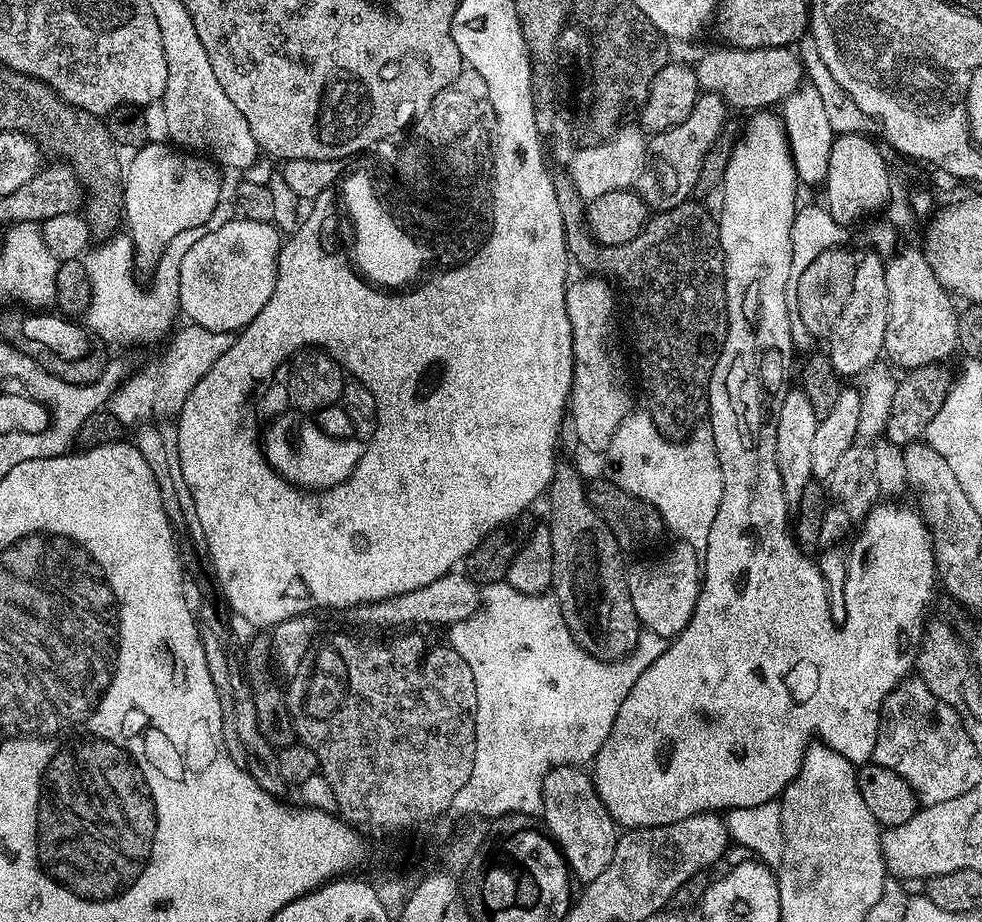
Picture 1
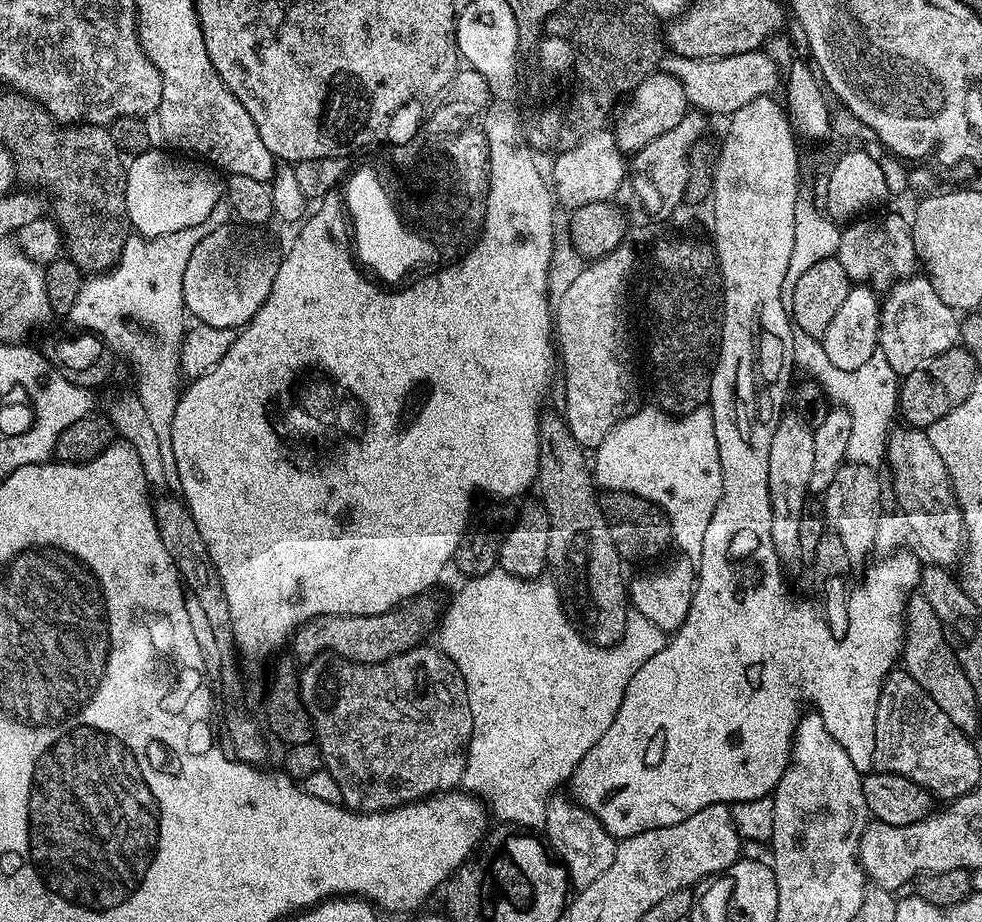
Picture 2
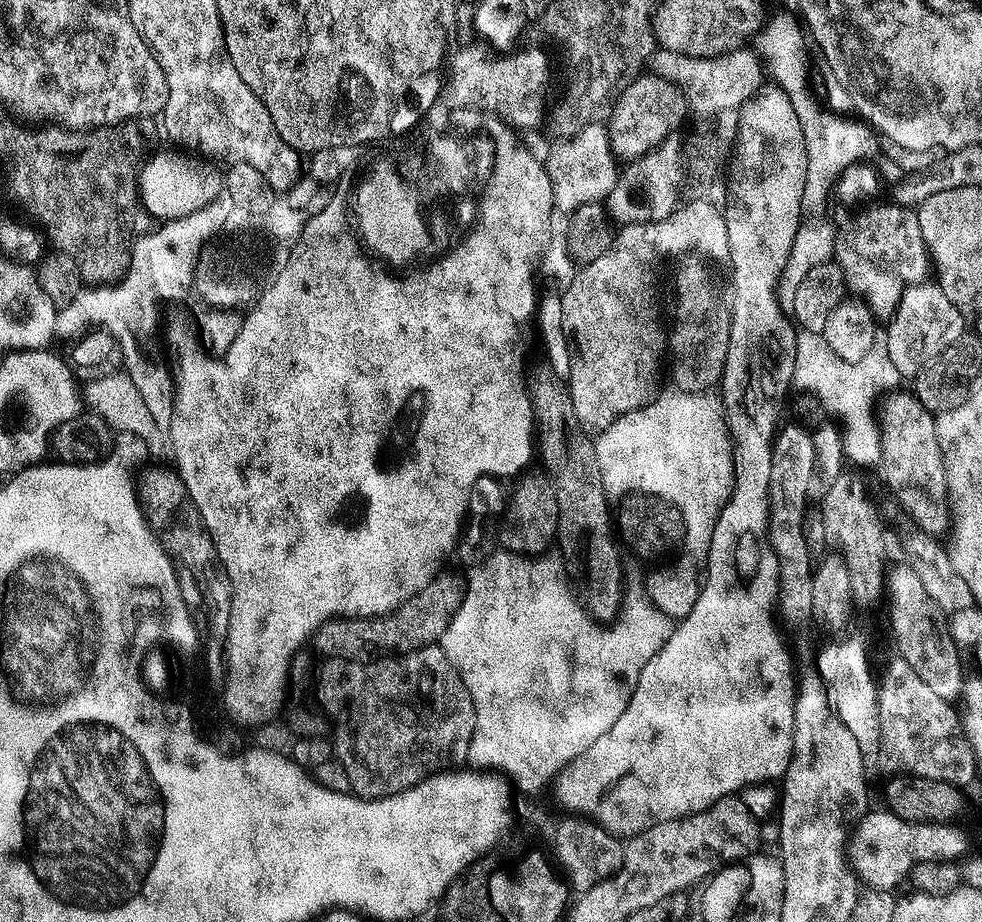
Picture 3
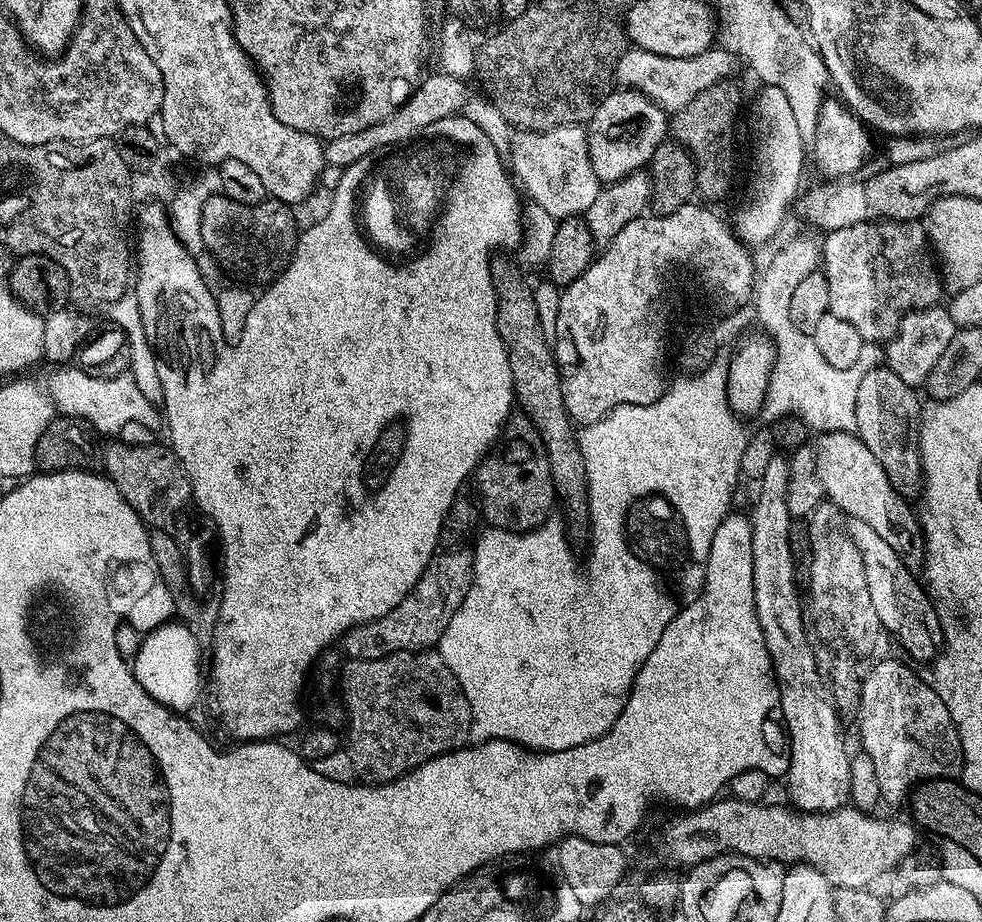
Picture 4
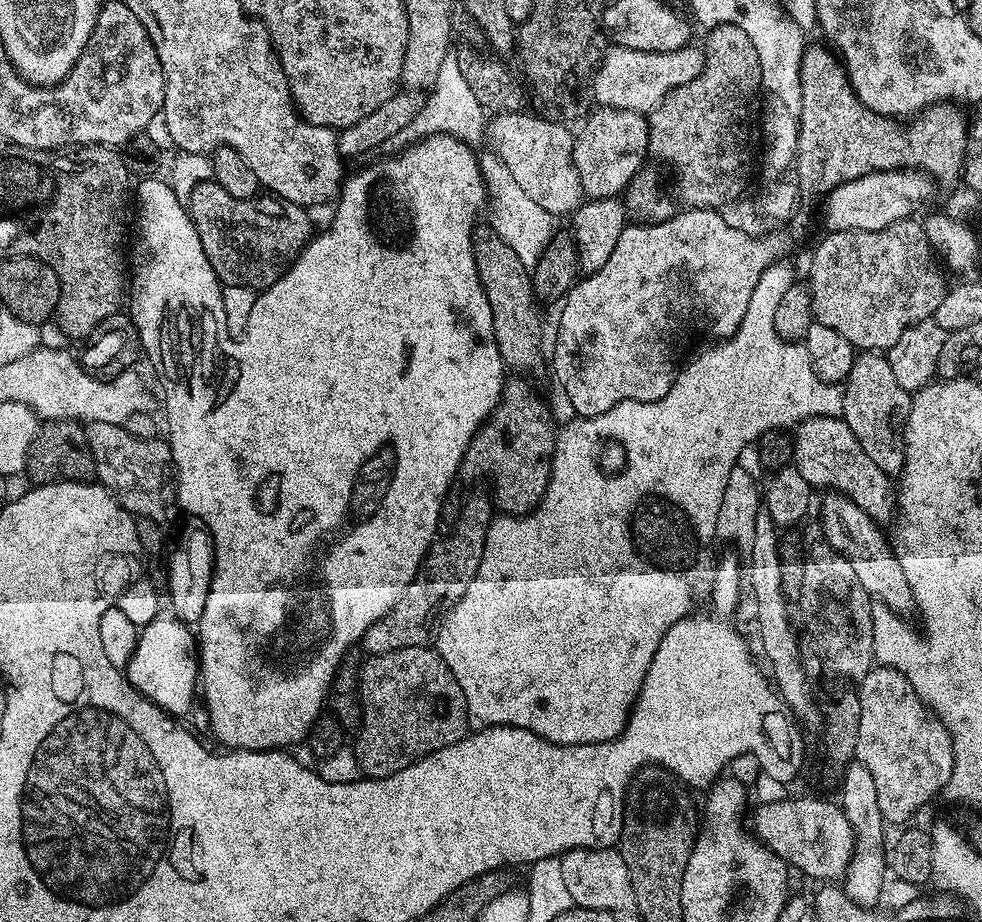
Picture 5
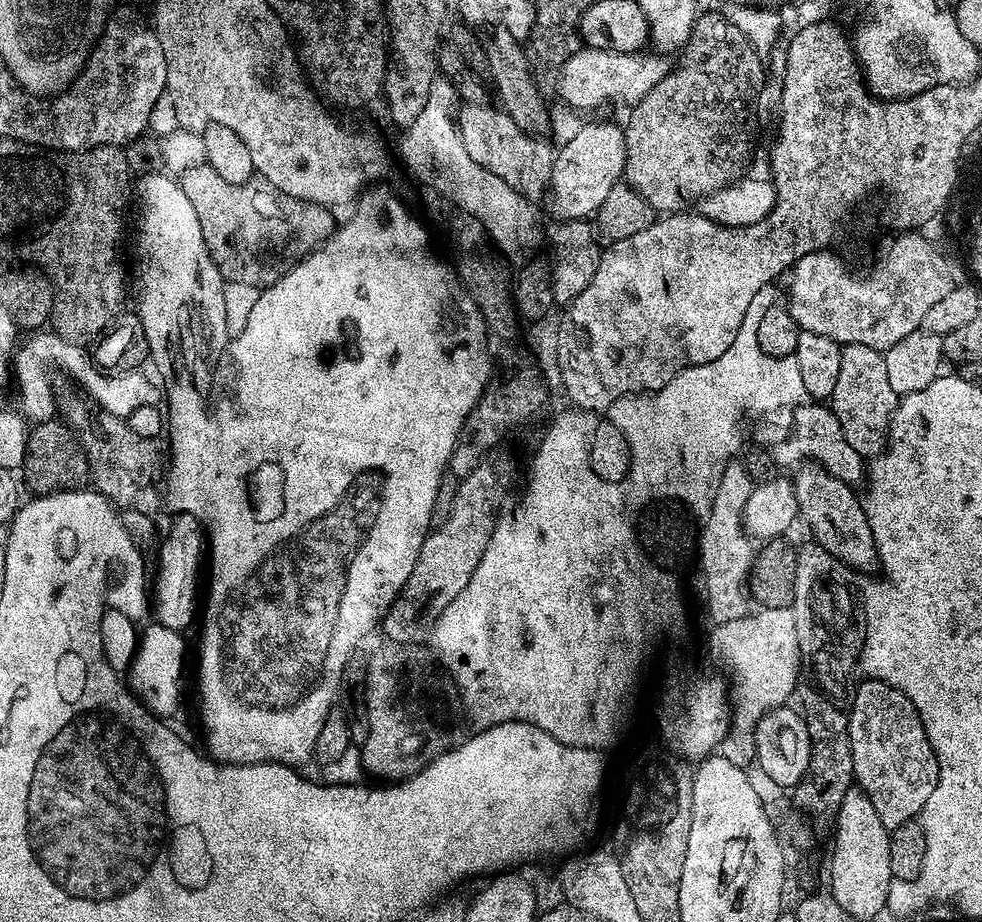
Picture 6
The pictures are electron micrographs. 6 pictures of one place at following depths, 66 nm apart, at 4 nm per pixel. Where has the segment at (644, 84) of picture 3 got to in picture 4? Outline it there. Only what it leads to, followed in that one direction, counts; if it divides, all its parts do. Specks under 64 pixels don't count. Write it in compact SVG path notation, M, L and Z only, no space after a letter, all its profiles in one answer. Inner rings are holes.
M625 88L609 91L586 126L588 153L596 177L602 184L609 184L641 171L649 165L657 146L665 141L669 130L667 113L648 96Z

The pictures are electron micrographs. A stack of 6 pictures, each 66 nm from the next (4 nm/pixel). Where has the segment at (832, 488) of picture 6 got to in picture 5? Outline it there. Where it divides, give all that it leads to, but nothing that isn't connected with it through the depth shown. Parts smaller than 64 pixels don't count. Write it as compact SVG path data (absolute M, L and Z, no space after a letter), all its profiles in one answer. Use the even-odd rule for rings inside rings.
M829 491L828 497L820 504L819 525L824 536L854 566L854 574L858 574L858 582L868 591L873 601L885 604L890 611L897 614L911 613L916 606L910 586L906 582L906 574L902 574L902 566L898 562L893 545L883 536L881 525L868 516L867 512L856 505L850 497L838 491Z

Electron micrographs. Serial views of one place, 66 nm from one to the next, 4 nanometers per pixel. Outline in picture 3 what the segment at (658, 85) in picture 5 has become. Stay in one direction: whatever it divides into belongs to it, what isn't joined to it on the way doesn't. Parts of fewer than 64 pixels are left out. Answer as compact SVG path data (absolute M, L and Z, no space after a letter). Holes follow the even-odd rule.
M660 48L653 51L650 57L650 72L678 90L680 96L684 95L685 102L700 116L712 116L715 112L735 113L753 94L759 92L766 76L757 55L753 51L744 51L724 52L721 56L710 58L694 58Z

